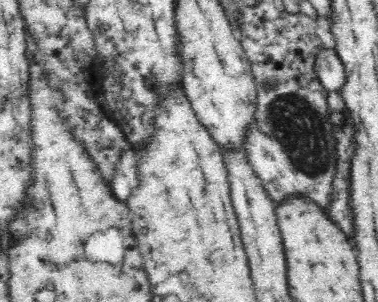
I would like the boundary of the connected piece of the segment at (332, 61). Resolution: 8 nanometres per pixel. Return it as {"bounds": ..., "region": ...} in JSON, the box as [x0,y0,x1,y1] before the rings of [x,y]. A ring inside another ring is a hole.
{"bounds":[315,49,348,93],"region":[[[325,49],[319,53],[315,68],[322,84],[329,92],[341,93],[345,89],[345,84],[348,84],[348,71],[335,49]]]}

